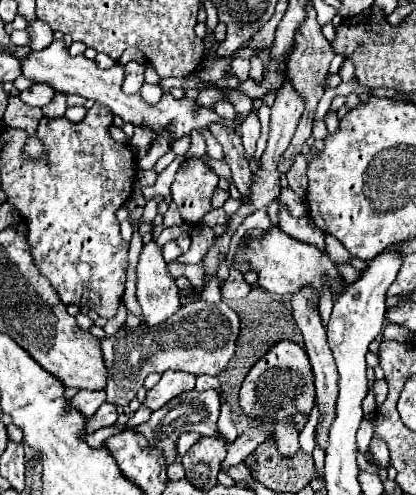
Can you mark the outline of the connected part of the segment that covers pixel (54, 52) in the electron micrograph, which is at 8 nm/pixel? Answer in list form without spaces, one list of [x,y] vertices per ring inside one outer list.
[[[62,40],[52,42],[48,48],[44,48],[40,52],[30,52],[30,56],[26,60],[22,60],[22,74],[26,78],[38,80],[38,82],[46,82],[52,88],[56,88],[58,92],[78,94],[78,96],[82,96],[86,100],[100,102],[100,104],[108,106],[124,122],[132,122],[134,126],[148,128],[156,138],[162,136],[164,130],[170,130],[172,138],[180,140],[182,136],[190,136],[192,130],[204,130],[204,128],[208,128],[212,122],[220,122],[220,124],[236,130],[236,126],[242,124],[242,118],[246,118],[246,114],[236,114],[234,120],[226,120],[226,118],[218,116],[212,108],[198,106],[192,98],[174,100],[172,94],[164,94],[158,104],[144,102],[142,96],[140,96],[140,92],[136,92],[132,96],[126,96],[122,92],[124,68],[120,64],[116,64],[114,68],[102,70],[102,68],[98,68],[98,64],[94,60],[86,60],[82,54],[80,56],[70,56],[68,48],[66,48],[66,44]]]

